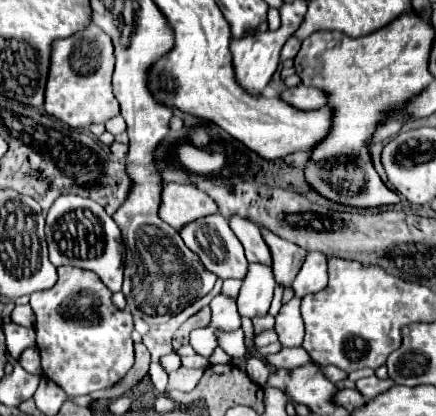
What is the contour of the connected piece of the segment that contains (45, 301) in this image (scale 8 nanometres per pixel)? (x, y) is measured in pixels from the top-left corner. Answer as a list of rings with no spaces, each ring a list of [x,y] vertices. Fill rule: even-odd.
[[[67,265],[67,267],[57,267],[57,275],[59,275],[57,285],[31,295],[31,307],[37,315],[35,331],[37,331],[37,347],[41,353],[43,375],[73,397],[113,387],[127,375],[127,371],[133,367],[135,361],[133,339],[131,339],[133,317],[129,311],[119,311],[111,303],[111,291],[103,285],[103,281],[99,281],[95,273]]]

